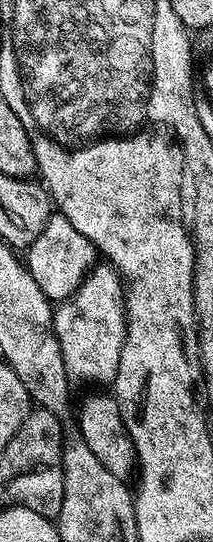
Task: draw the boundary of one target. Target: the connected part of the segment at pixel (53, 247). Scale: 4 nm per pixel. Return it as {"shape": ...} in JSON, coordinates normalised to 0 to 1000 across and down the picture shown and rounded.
{"shape":[[[272,391],[244,393],[192,435],[174,435],[174,443],[155,443],[155,450],[122,456],[117,469],[127,469],[117,489],[131,502],[188,526],[207,546],[258,561],[329,550],[455,483],[446,452],[399,435],[380,435],[380,428],[362,428],[362,421],[324,413],[310,399]]]}

